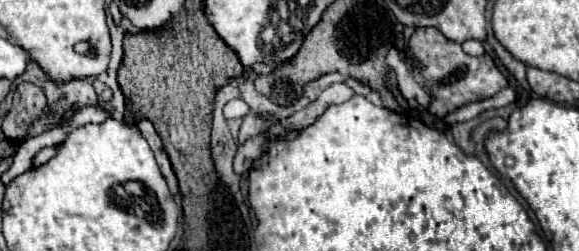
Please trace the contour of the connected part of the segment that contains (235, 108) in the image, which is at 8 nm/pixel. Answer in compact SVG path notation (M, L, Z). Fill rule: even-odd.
M231 99L231 101L227 101L225 107L223 107L223 115L225 115L227 119L245 117L247 111L249 111L249 107L247 107L247 103L241 101L241 99Z

